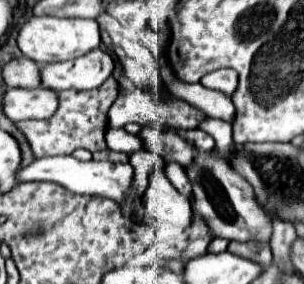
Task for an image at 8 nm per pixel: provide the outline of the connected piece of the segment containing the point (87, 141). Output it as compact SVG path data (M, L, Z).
M106 79L98 89L92 91L62 91L58 111L44 121L20 121L16 123L18 129L30 141L32 153L36 157L50 157L50 155L70 155L74 149L88 149L88 151L102 151L106 149L104 133L108 129L106 111L110 103L114 103L118 95L116 79Z

